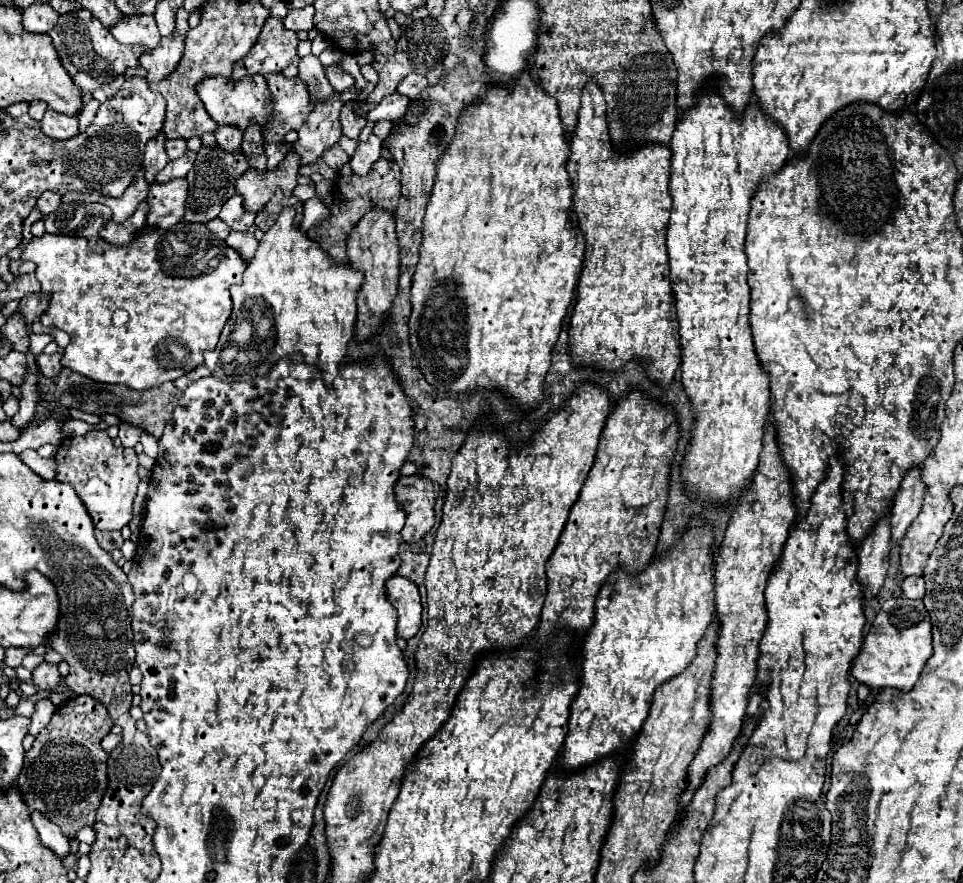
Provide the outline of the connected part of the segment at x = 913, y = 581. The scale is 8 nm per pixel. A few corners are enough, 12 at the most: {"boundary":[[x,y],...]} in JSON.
{"boundary":[[920,576],[902,580],[906,598],[924,596],[924,580]]}

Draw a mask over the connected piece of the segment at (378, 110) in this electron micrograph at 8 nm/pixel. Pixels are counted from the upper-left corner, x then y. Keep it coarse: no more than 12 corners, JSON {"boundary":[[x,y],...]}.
{"boundary":[[394,94],[382,98],[366,114],[370,122],[396,120],[406,112],[410,98]]}

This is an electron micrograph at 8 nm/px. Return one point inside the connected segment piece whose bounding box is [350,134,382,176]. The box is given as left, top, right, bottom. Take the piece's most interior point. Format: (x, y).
(367, 153)

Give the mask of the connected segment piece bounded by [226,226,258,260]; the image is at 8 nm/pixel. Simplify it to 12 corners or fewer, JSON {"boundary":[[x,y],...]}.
{"boundary":[[256,226],[230,232],[226,244],[250,260],[258,248]]}

